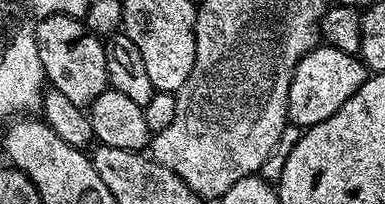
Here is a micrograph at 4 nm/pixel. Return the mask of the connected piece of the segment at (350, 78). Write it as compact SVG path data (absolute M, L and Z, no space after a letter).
M319 46L300 58L288 86L288 106L286 115L289 123L299 126L319 124L344 106L368 78L366 63L353 52L336 50L329 46Z

